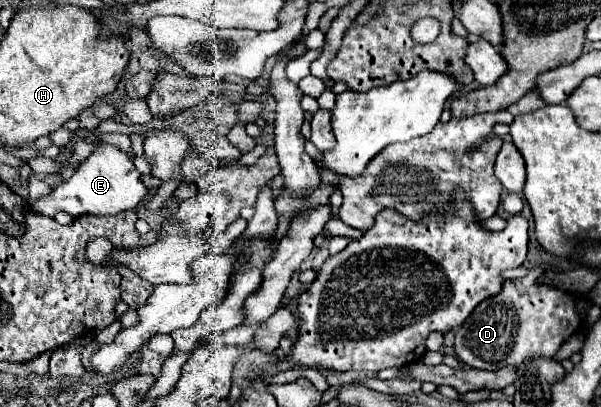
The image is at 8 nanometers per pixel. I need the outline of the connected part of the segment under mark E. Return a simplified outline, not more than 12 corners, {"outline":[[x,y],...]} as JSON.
{"outline":[[100,144],[34,212],[112,216],[150,188],[118,146]]}

